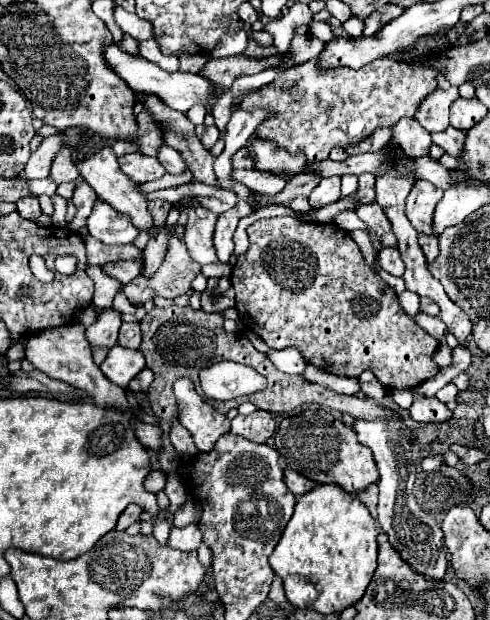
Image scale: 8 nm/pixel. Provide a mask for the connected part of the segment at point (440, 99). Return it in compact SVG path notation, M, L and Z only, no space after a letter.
M451 87L447 91L435 89L421 101L415 113L415 121L419 121L429 133L437 133L449 127L449 107L460 97L458 87Z

